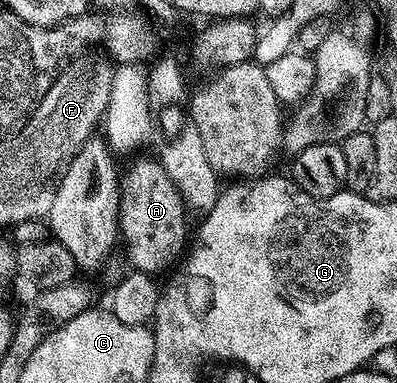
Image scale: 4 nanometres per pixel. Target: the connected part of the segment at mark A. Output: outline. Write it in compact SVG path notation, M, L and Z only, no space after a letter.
M158 160L138 162L127 174L125 171L120 182L118 221L133 269L155 276L161 275L161 270L169 271L183 257L188 246L186 216L188 209L181 194Z

